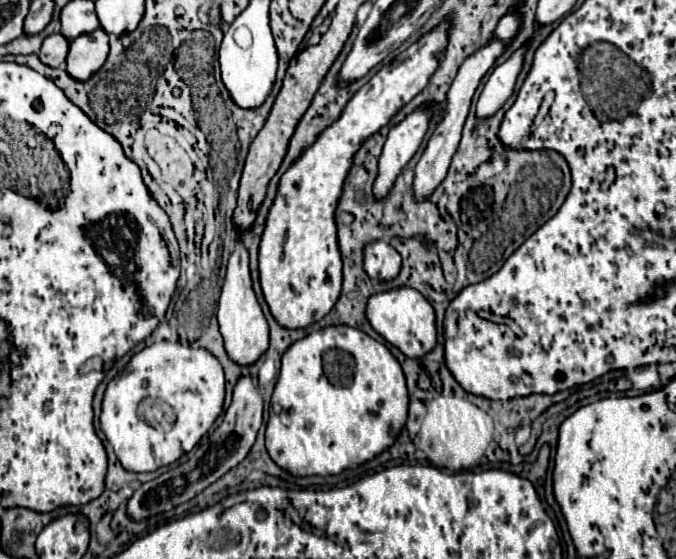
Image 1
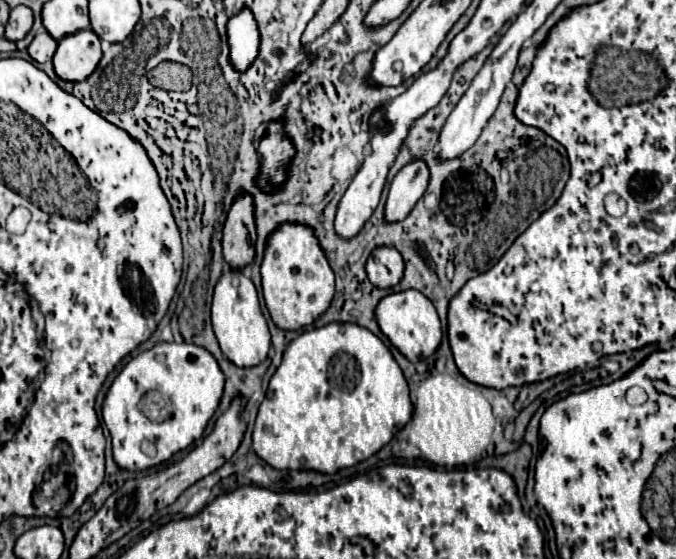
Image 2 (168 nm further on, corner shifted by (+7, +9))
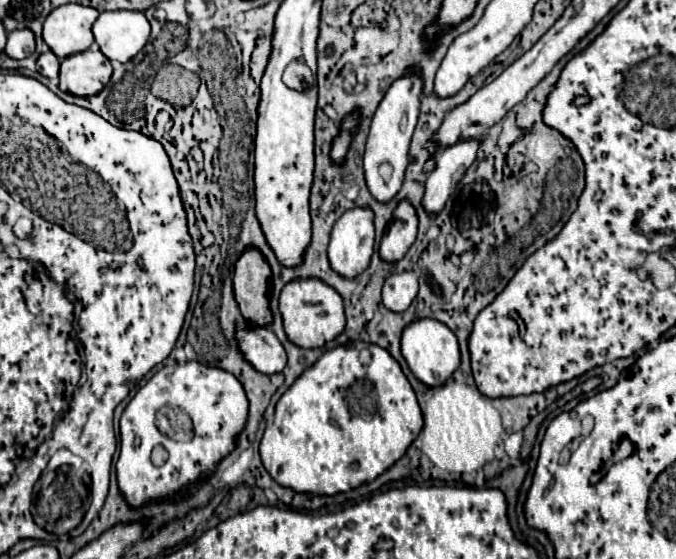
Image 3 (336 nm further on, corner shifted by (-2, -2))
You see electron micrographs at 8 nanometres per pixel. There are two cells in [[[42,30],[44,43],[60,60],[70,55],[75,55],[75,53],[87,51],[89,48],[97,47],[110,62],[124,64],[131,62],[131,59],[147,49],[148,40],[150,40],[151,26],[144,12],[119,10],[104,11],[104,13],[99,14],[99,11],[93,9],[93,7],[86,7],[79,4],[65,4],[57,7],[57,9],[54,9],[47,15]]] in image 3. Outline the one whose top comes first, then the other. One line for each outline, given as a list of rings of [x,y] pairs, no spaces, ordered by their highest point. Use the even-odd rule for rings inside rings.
[[[65,4],[47,15],[43,41],[60,60],[95,47],[92,32],[99,11],[79,4]]]
[[[104,11],[93,24],[95,47],[110,62],[127,63],[147,49],[151,26],[144,12]]]

